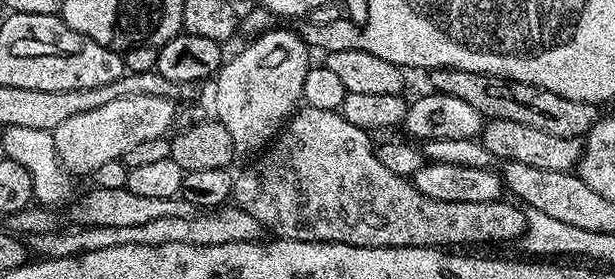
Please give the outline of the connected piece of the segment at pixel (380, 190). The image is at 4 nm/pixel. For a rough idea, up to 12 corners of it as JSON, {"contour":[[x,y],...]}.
{"contour":[[302,106],[233,176],[279,239],[509,243],[516,202],[435,201],[340,110]]}

